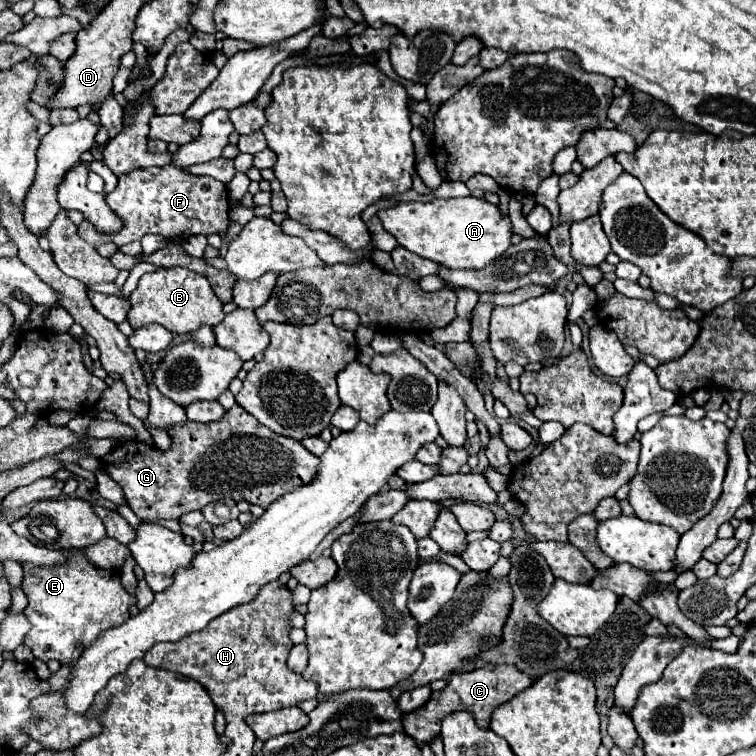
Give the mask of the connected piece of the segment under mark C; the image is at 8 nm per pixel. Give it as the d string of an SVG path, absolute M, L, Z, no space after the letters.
M484 665L482 669L474 669L474 671L468 671L468 673L454 675L454 677L450 677L448 687L442 689L442 691L434 691L426 705L422 705L420 709L416 709L412 713L404 713L402 715L404 731L412 739L416 739L420 745L432 743L434 737L440 735L442 719L446 715L454 713L454 711L468 711L468 713L472 713L474 721L478 723L478 727L486 729L490 725L492 711L498 705L510 701L514 695L518 695L520 691L524 691L530 685L532 685L532 679L526 673L520 673L512 665Z

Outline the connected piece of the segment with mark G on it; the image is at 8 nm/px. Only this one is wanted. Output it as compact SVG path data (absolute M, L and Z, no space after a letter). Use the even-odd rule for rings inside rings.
M234 403L222 419L212 423L172 425L166 429L172 445L162 451L140 441L114 445L100 463L122 487L130 509L142 519L180 519L188 511L200 511L212 501L248 501L266 509L284 493L310 483L320 463L302 443L272 433L250 413Z

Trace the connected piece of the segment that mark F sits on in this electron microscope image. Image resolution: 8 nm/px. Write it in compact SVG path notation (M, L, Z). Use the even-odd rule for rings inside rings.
M168 165L168 167L148 167L148 169L136 169L128 175L122 175L118 179L118 187L106 195L106 203L108 207L122 219L122 229L118 233L106 235L106 233L98 233L95 227L88 221L84 220L78 226L78 235L90 243L94 249L98 249L102 243L116 243L118 247L132 243L132 241L140 241L144 235L154 233L154 235L164 235L166 239L186 239L190 235L212 235L212 233L224 233L230 225L228 219L228 209L230 209L230 201L228 201L228 189L224 183L216 181L214 177L208 175L192 175L186 173L180 167Z

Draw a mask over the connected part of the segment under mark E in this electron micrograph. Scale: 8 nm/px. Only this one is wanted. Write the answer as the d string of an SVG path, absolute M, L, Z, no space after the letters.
M70 549L68 553L72 553L72 557L68 557L68 561L64 561L64 565L34 565L28 573L24 573L22 591L28 599L24 615L28 617L28 621L32 625L32 629L24 637L24 645L40 661L56 659L60 663L68 663L68 661L78 659L82 655L82 651L88 649L102 631L128 621L128 617L130 617L128 607L136 603L136 597L130 595L122 587L118 571L94 567L92 561L88 561L88 557L84 557L82 549Z

